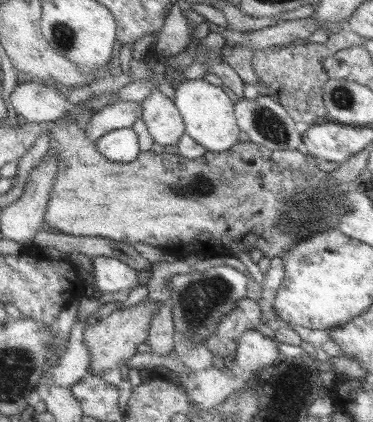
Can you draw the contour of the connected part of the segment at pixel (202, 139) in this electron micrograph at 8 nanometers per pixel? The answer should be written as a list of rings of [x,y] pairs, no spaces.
[[[198,78],[183,80],[175,89],[174,103],[185,125],[185,134],[199,143],[206,151],[220,153],[228,151],[239,142],[240,131],[233,110],[234,103],[220,88]]]

